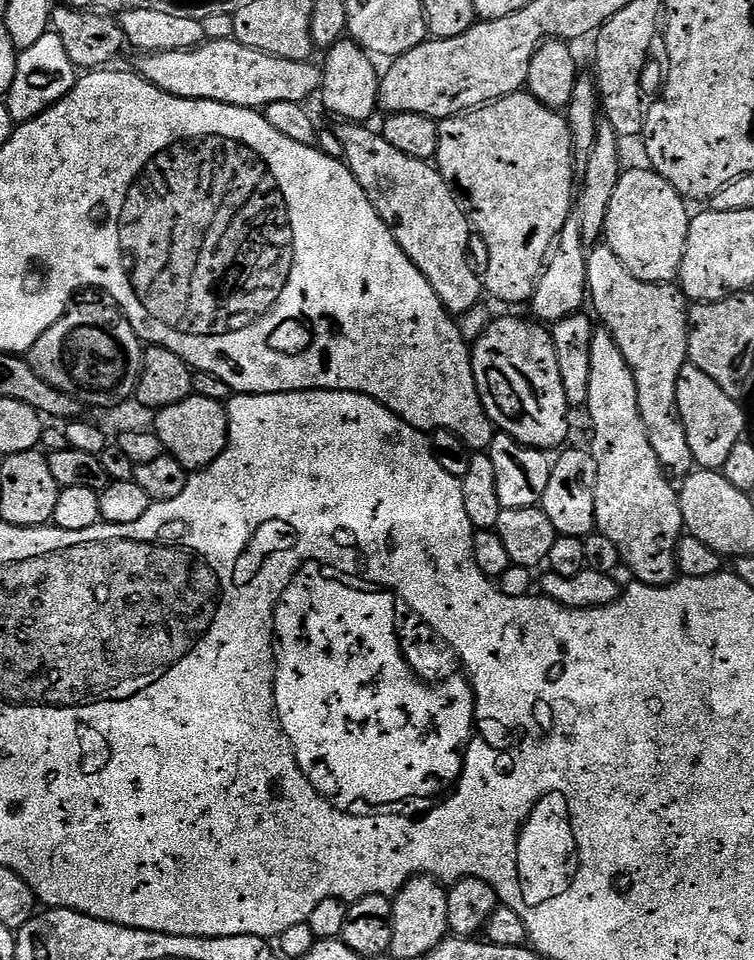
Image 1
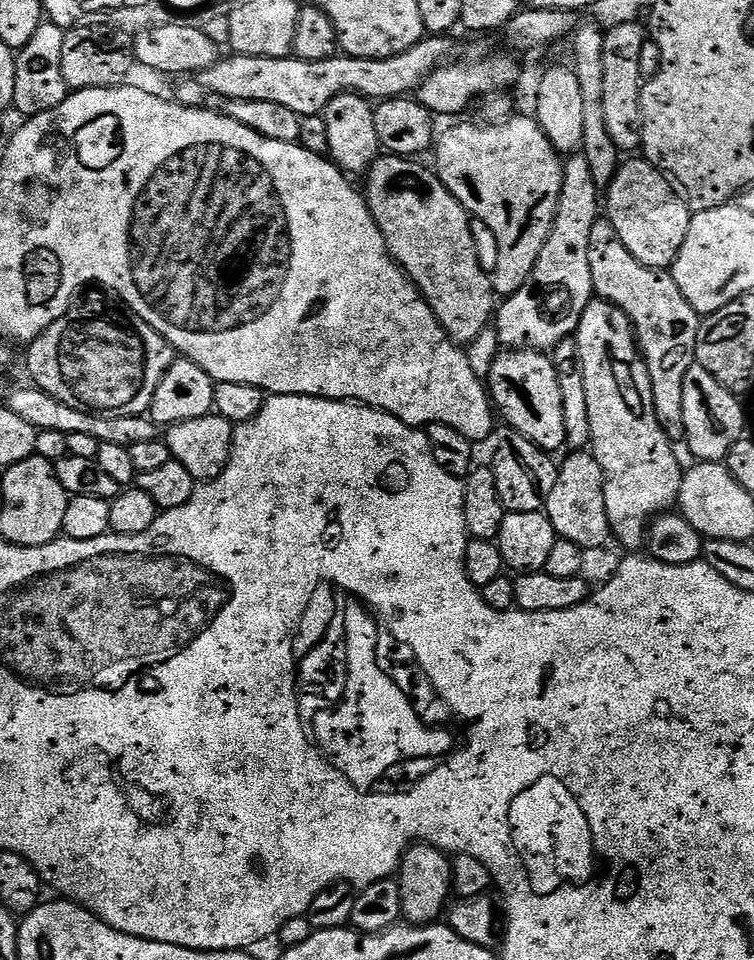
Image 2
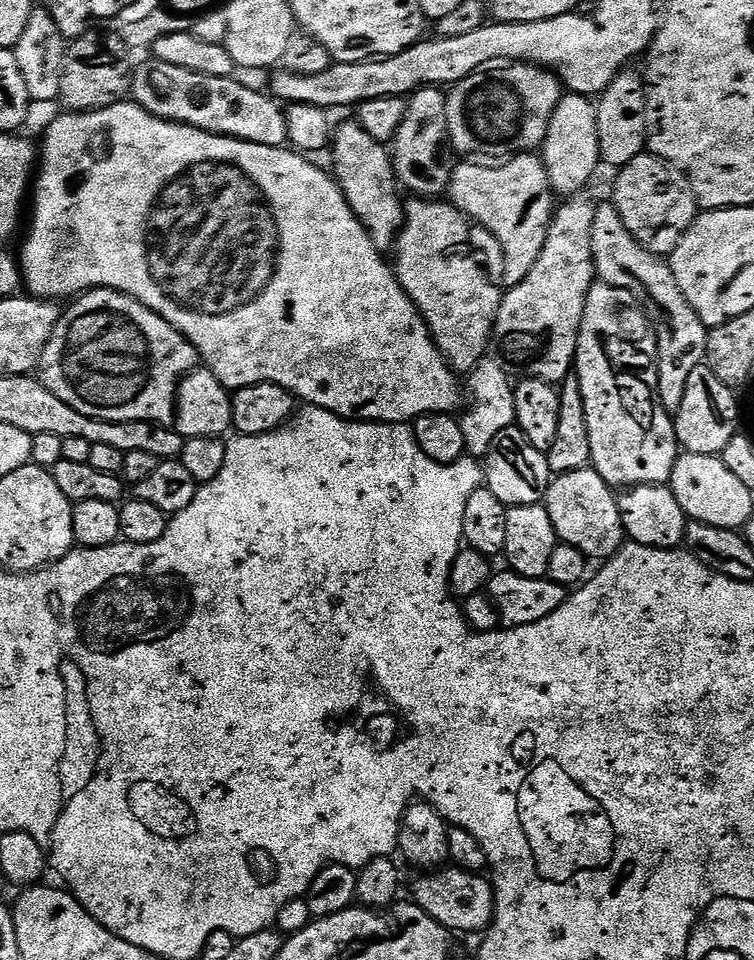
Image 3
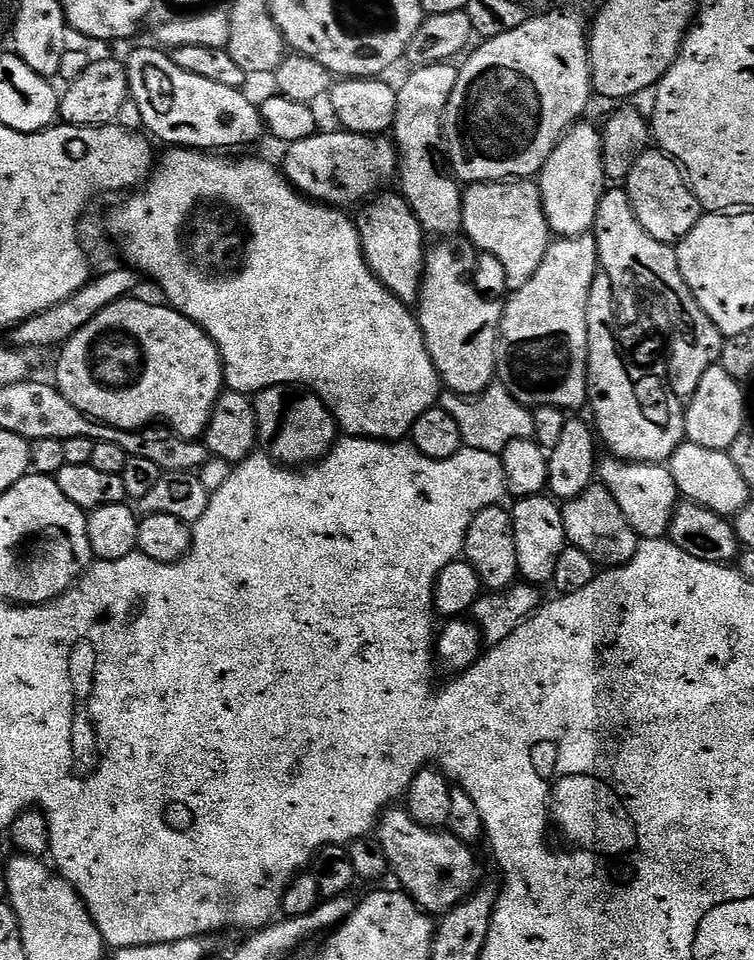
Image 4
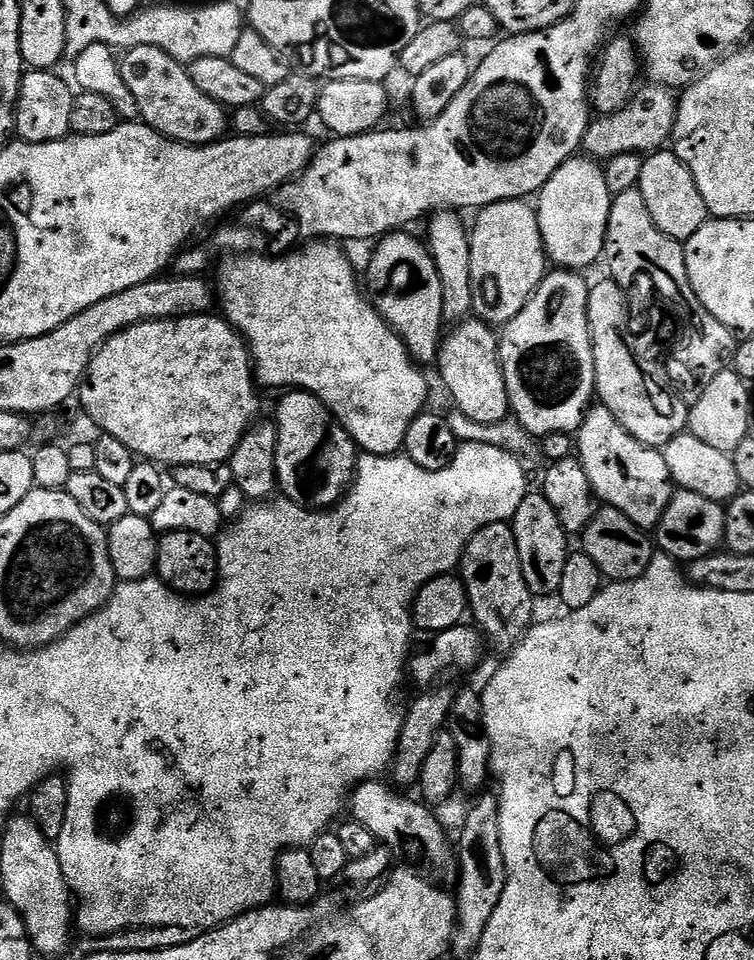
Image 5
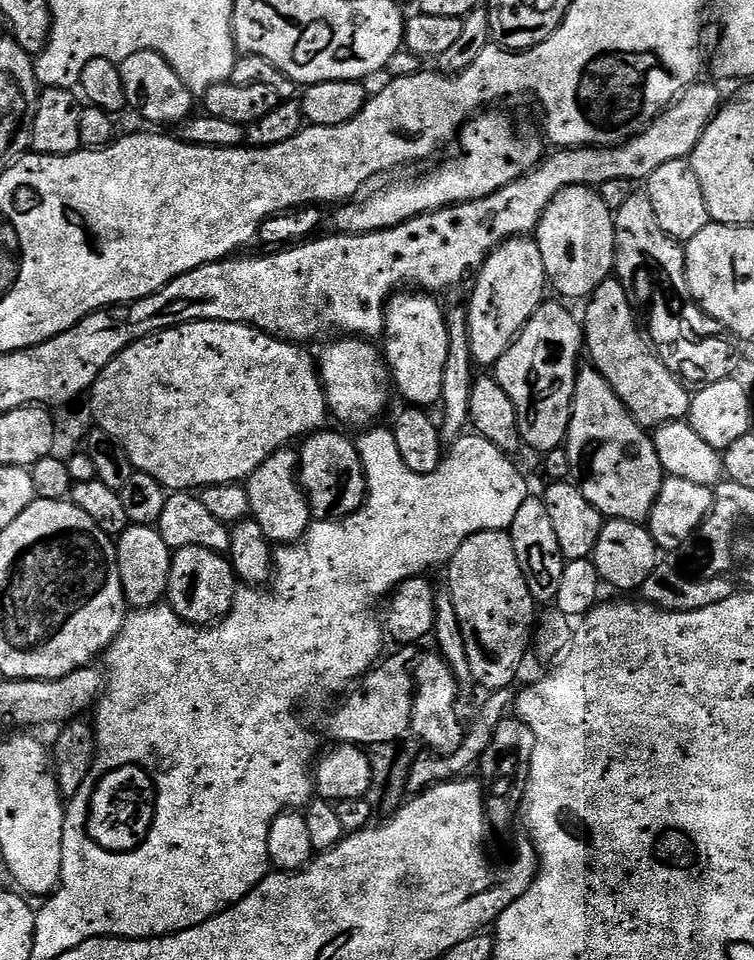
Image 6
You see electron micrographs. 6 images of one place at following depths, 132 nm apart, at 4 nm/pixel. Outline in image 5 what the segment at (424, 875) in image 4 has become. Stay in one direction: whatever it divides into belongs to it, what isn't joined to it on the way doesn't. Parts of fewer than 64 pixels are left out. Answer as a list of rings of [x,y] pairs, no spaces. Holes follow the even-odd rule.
[[[379,779],[366,780],[357,784],[350,793],[351,819],[359,827],[375,836],[381,845],[391,845],[392,836],[400,835],[404,840],[417,840],[424,847],[424,852],[432,860],[440,860],[448,848],[448,840],[444,837],[444,828],[436,821],[436,816],[427,803],[415,804],[412,800],[399,800]]]

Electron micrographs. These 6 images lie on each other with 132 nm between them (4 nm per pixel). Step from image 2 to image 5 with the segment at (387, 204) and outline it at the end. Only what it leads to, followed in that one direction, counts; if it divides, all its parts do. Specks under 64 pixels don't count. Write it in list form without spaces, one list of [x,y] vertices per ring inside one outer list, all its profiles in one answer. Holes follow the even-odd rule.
[[[478,318],[465,319],[455,328],[457,330],[450,330],[441,341],[436,366],[440,368],[442,380],[456,402],[457,411],[483,424],[507,419],[510,405],[505,376],[500,368],[497,333]]]

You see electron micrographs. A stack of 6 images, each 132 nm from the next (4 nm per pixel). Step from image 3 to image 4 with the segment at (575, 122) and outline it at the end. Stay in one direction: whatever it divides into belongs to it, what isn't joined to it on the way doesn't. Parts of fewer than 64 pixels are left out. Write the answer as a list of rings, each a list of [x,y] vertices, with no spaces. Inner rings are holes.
[[[577,122],[560,139],[554,154],[538,174],[540,197],[544,207],[544,217],[549,229],[557,237],[587,236],[598,214],[598,202],[606,191],[606,177],[602,162],[601,129],[592,124]]]

